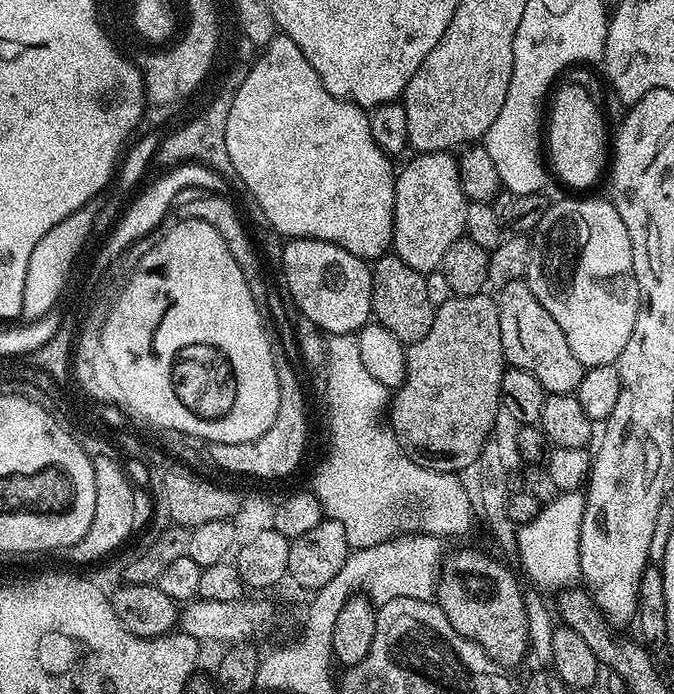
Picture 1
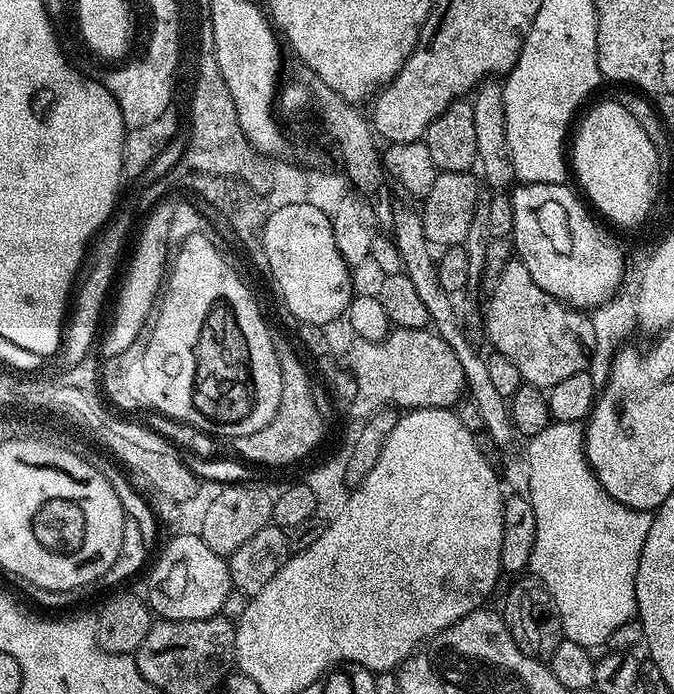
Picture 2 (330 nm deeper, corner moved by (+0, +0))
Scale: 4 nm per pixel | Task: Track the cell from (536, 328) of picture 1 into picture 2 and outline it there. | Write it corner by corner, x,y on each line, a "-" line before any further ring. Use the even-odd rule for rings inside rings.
519,258
508,261
498,278
498,286
487,297
488,309
484,312
484,328
488,331
488,340
495,351
506,354
514,366
518,366
518,374
522,374
524,383
533,384
545,390
553,388
562,378
570,378
570,374
588,371
592,363
592,351
595,348
594,326
591,315
556,300
534,278
530,278
530,270

